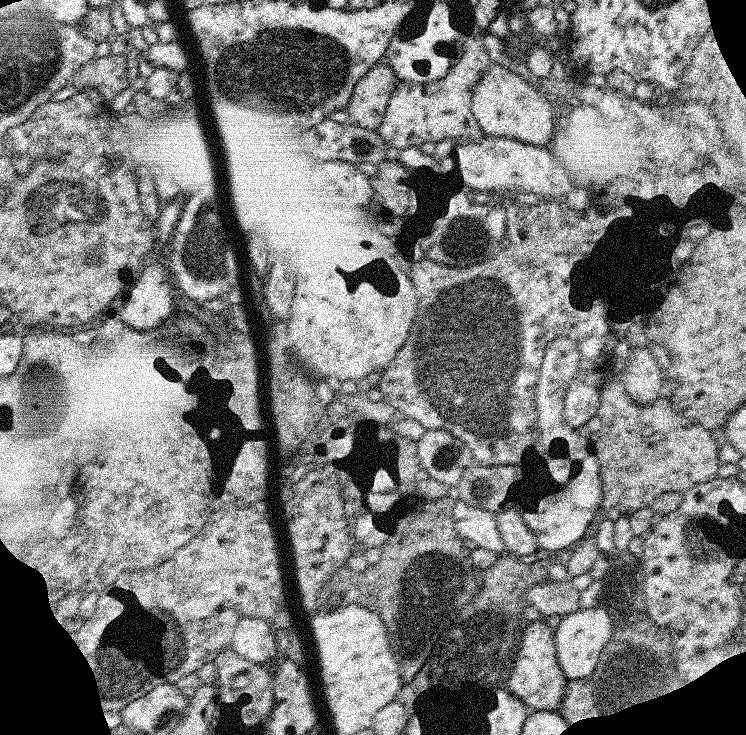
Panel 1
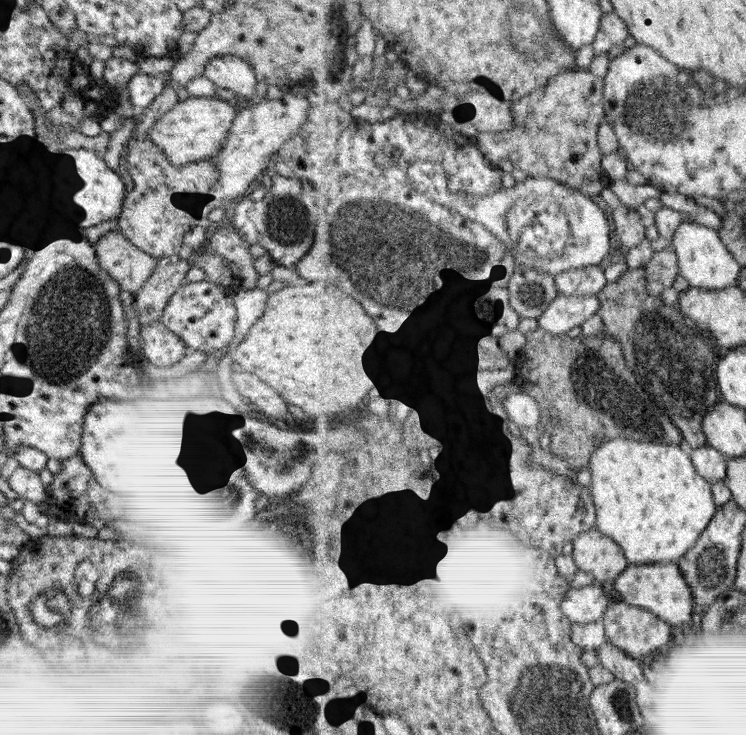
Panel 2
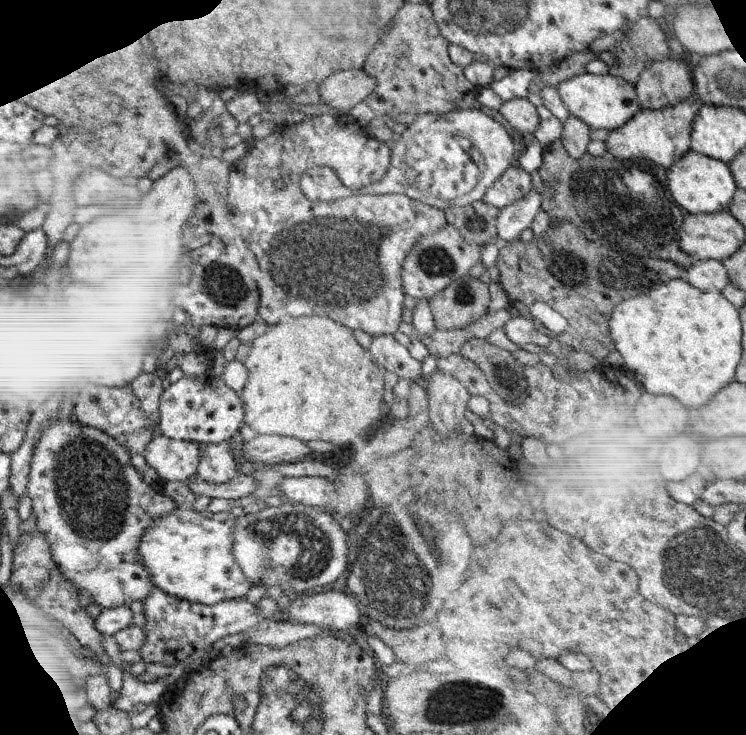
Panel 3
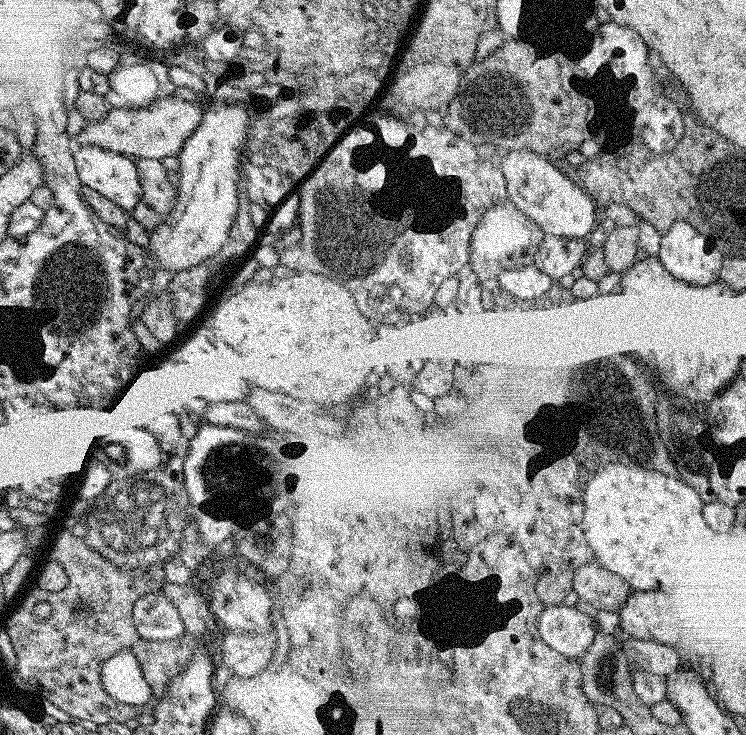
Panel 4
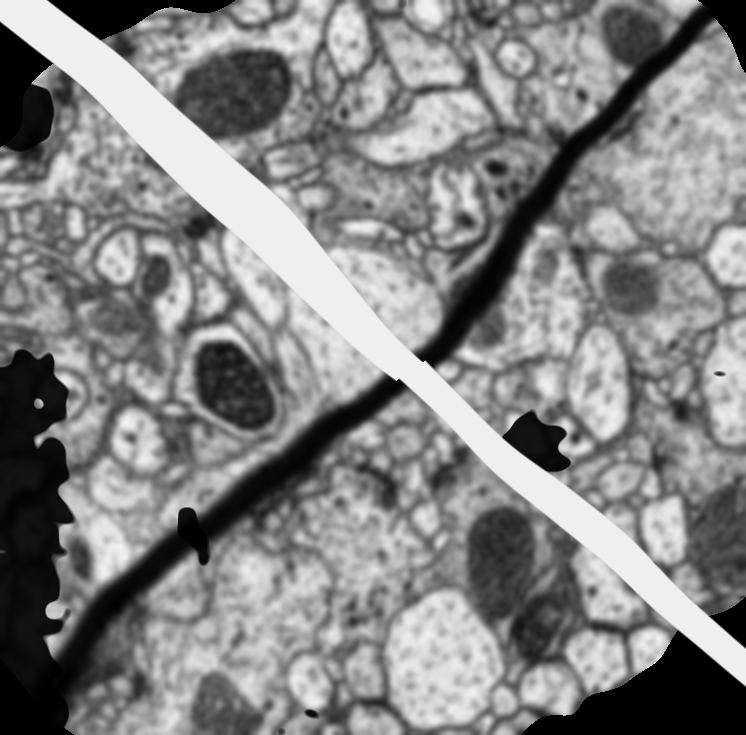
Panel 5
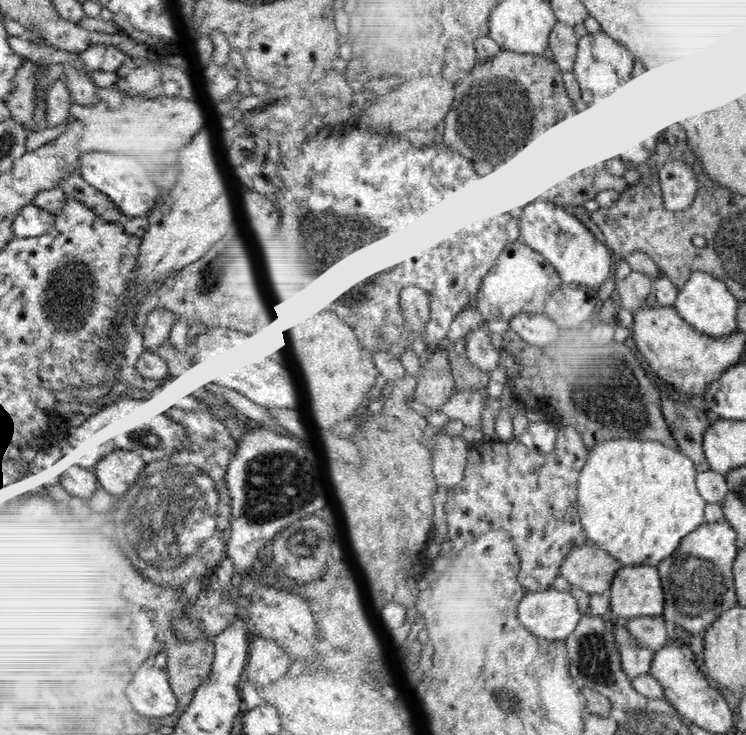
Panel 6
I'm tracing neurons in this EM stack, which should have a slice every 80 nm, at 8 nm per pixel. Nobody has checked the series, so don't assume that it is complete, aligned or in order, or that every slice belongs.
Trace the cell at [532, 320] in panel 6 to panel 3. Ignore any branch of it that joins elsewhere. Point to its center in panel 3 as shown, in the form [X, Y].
[514, 219]

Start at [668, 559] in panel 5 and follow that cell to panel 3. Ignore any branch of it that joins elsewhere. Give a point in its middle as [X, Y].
[606, 101]

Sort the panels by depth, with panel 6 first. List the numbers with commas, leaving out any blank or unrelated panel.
6, 4, 5, 1, 2, 3

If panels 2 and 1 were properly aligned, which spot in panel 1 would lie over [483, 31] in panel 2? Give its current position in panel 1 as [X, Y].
[721, 350]

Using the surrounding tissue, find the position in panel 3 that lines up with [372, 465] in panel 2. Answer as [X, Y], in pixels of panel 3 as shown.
[422, 452]

